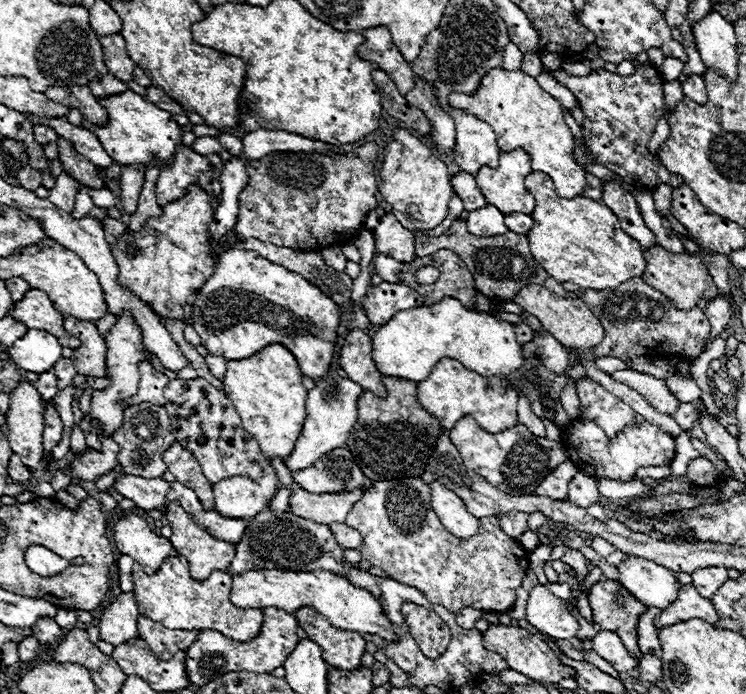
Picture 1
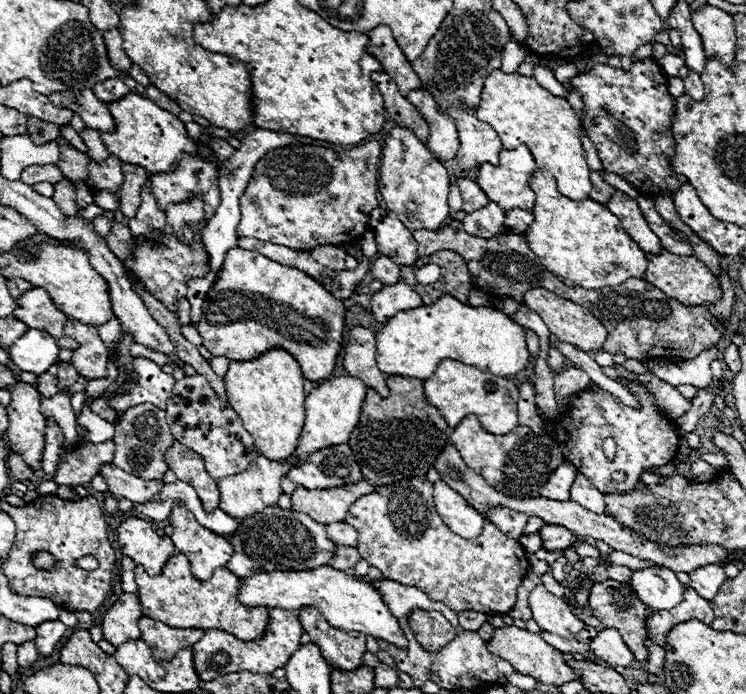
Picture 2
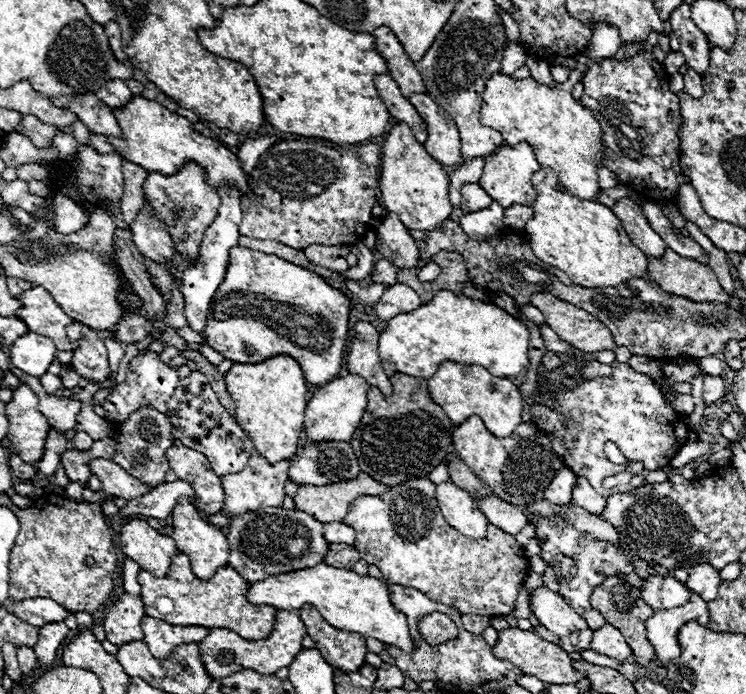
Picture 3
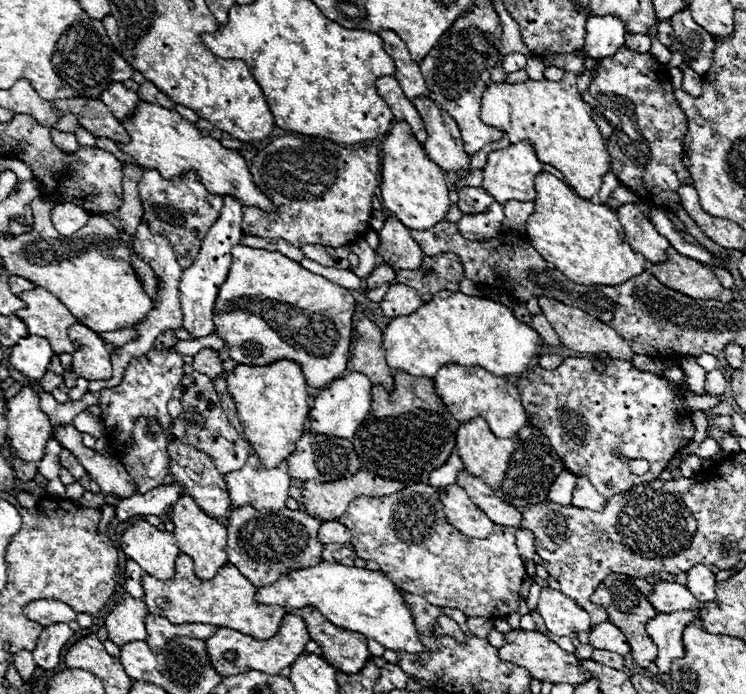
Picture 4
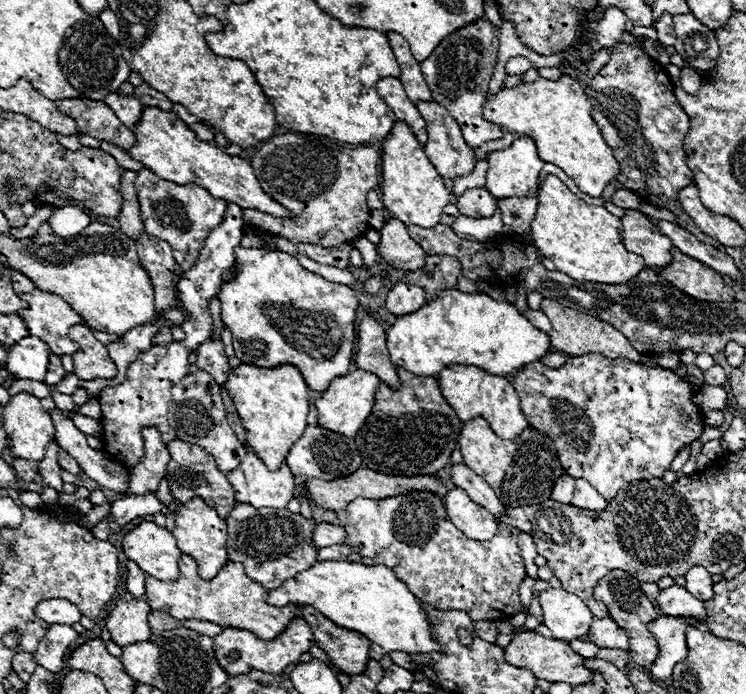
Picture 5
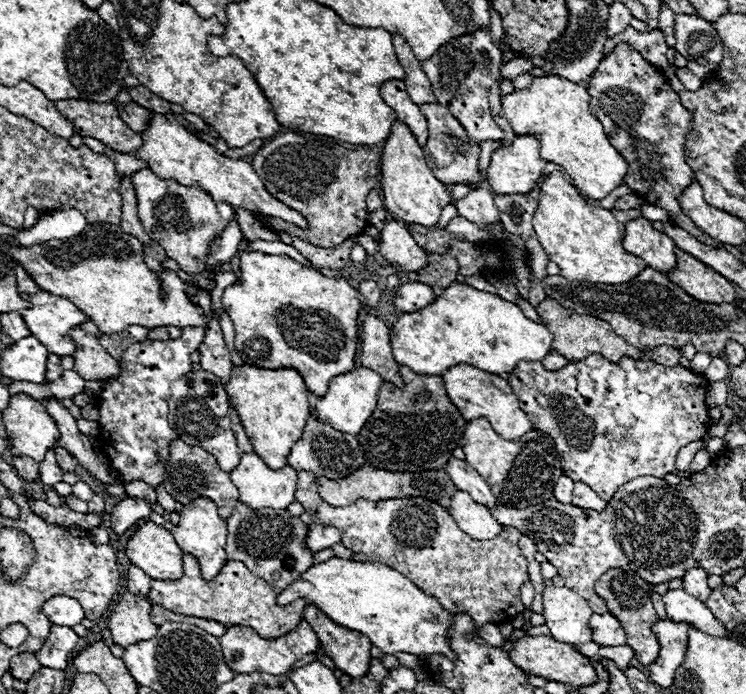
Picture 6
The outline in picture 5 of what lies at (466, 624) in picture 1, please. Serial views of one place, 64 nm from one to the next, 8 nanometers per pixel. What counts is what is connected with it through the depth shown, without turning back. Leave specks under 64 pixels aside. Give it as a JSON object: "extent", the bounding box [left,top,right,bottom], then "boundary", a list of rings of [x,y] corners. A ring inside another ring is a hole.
{"extent":[474,620,498,642],"boundary":[[[478,620],[478,622],[474,622],[474,632],[476,632],[476,636],[480,636],[482,640],[494,642],[494,640],[496,640],[496,634],[498,634],[496,622],[492,622],[492,620]]]}

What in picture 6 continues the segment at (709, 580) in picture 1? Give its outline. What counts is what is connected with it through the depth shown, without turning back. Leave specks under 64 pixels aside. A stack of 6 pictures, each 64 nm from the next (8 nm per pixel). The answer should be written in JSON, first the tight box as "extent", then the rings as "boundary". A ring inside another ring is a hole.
{"extent":[682,568,710,600],"boundary":[[[692,568],[692,570],[688,570],[684,576],[682,576],[682,580],[684,580],[684,590],[688,592],[688,594],[692,594],[692,596],[696,596],[698,600],[708,600],[708,596],[710,596],[710,586],[708,586],[708,574],[704,572],[704,568]]]}

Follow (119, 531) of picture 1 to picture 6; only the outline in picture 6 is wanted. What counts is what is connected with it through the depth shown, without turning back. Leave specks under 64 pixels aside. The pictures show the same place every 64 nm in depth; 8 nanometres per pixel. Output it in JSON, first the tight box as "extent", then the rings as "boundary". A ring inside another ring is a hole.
{"extent":[126,522,184,580],"boundary":[[[144,522],[126,544],[126,556],[152,580],[178,580],[182,576],[184,552],[174,536],[154,524]]]}

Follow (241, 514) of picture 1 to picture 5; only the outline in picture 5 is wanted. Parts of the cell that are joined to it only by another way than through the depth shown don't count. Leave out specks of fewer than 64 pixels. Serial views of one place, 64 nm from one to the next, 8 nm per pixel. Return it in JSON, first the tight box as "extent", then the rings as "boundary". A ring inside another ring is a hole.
{"extent":[226,452,296,508],"boundary":[[[248,452],[248,456],[244,456],[240,468],[236,468],[234,472],[228,472],[226,478],[234,488],[236,502],[250,504],[254,508],[286,508],[286,504],[294,498],[294,490],[296,490],[294,474],[290,472],[290,468],[286,464],[282,464],[278,470],[268,470],[254,452]]]}

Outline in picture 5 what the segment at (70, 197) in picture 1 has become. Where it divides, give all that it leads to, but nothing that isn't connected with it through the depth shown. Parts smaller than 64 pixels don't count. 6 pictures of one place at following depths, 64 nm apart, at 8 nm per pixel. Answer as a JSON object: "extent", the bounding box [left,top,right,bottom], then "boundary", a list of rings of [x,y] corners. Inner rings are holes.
{"extent":[48,206,90,236],"boundary":[[[64,206],[64,208],[54,208],[54,214],[48,218],[52,230],[58,236],[76,236],[90,224],[90,216],[78,208],[78,206]]]}

